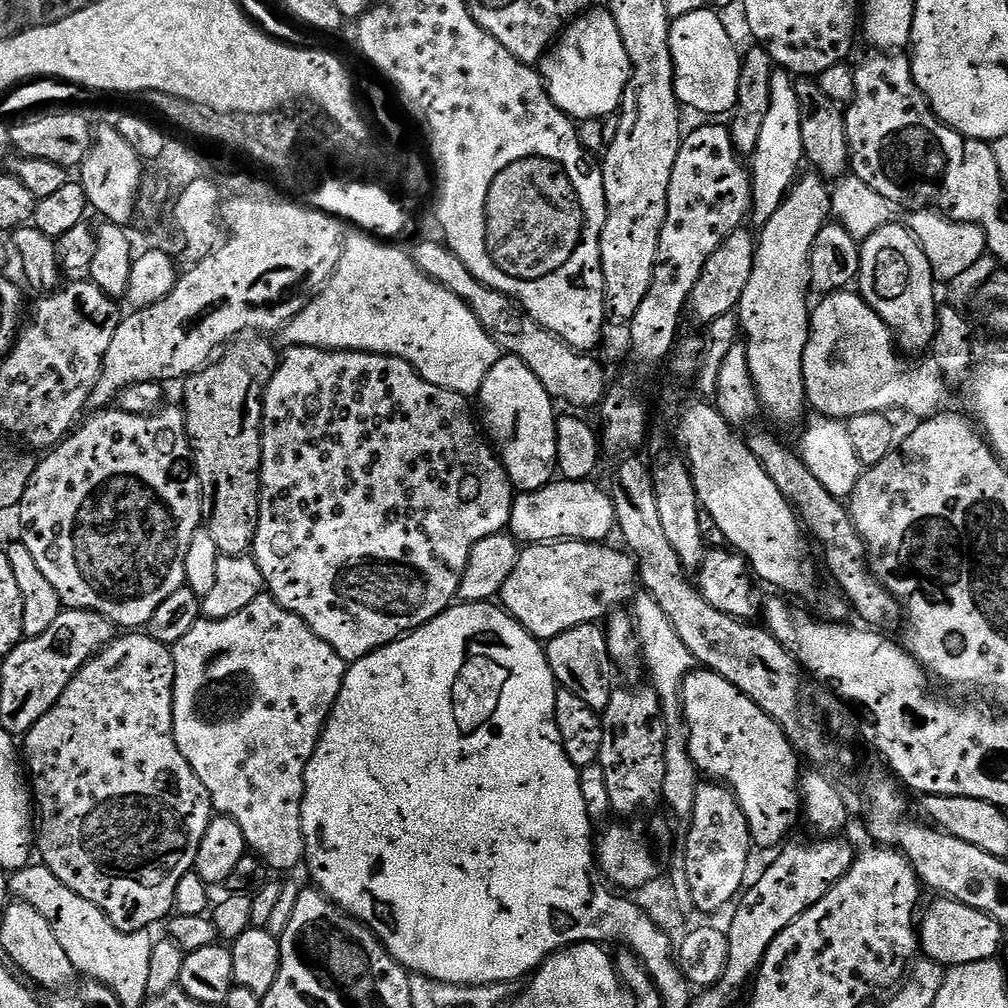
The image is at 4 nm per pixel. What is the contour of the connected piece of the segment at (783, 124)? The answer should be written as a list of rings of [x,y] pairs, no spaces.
[[[779,66],[773,67],[770,84],[769,111],[761,129],[758,145],[750,157],[752,173],[752,207],[749,221],[756,228],[764,227],[774,216],[778,206],[784,201],[787,192],[796,182],[800,164],[803,165],[805,154],[802,146],[801,115],[798,111],[798,94],[795,77]]]

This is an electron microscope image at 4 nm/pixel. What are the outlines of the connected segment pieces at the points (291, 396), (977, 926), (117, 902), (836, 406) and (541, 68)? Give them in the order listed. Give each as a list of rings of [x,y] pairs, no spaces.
[[[291,346],[283,350],[285,352],[279,357],[268,389],[264,391],[260,517],[252,552],[264,579],[267,595],[306,621],[310,630],[314,630],[314,634],[318,634],[326,646],[333,648],[338,658],[355,662],[401,636],[407,636],[452,607],[460,594],[462,574],[466,570],[470,550],[474,550],[482,538],[503,533],[507,529],[514,489],[499,455],[482,435],[477,417],[476,420],[472,417],[469,397],[426,382],[415,368],[397,356],[379,356],[373,352],[328,352],[325,348]]]
[[[936,898],[925,912],[923,909],[922,919],[918,924],[918,944],[923,955],[941,966],[969,964],[999,957],[1000,943],[1004,936],[1005,929],[1000,927],[994,917],[947,898]]]
[[[147,634],[120,635],[117,635],[111,644],[100,649],[88,663],[82,666],[82,670],[66,686],[62,698],[58,698],[58,702],[54,702],[52,709],[42,714],[38,722],[34,722],[32,729],[23,737],[22,756],[26,761],[30,791],[34,797],[35,811],[38,813],[39,859],[51,870],[54,878],[58,878],[58,882],[70,886],[74,894],[86,898],[86,902],[98,906],[98,910],[106,913],[108,921],[118,926],[118,930],[143,932],[151,929],[153,927],[151,924],[156,924],[159,920],[167,921],[170,913],[175,909],[178,882],[187,872],[193,871],[196,867],[198,846],[202,844],[202,834],[206,834],[210,826],[214,809],[206,786],[202,786],[190,762],[182,758],[182,750],[178,750],[176,740],[172,736],[172,691],[174,690],[172,648],[150,638]]]
[[[841,290],[825,295],[820,305],[815,305],[818,317],[818,330],[808,336],[804,355],[804,391],[809,405],[817,413],[830,416],[833,420],[848,421],[854,414],[888,412],[901,408],[915,418],[927,418],[941,411],[946,385],[944,377],[936,369],[935,363],[907,364],[905,357],[898,351],[893,332],[882,318],[867,304],[856,290]]]
[[[596,6],[571,21],[555,41],[554,47],[545,52],[544,59],[539,61],[538,71],[544,78],[544,88],[554,106],[571,116],[573,121],[596,120],[599,116],[610,115],[611,112],[613,115],[624,100],[628,76],[632,73],[632,63],[628,60],[622,34],[618,34],[616,19],[612,17],[611,11],[607,7]]]

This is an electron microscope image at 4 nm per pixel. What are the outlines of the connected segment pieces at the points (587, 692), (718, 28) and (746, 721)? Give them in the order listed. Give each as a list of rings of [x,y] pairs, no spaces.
[[[599,623],[574,626],[558,634],[553,640],[547,641],[546,651],[550,670],[556,675],[557,685],[578,694],[578,698],[582,698],[586,706],[603,714],[614,691],[614,665],[610,658],[605,629]]]
[[[701,6],[690,14],[682,14],[671,21],[668,29],[674,90],[676,99],[685,109],[693,108],[704,118],[724,118],[736,107],[741,49],[736,49],[719,11]]]
[[[693,670],[685,678],[680,696],[684,721],[689,730],[688,752],[697,772],[709,781],[719,782],[732,790],[738,806],[742,806],[742,814],[746,814],[752,843],[757,849],[779,849],[791,837],[788,835],[796,819],[799,821],[802,816],[802,760],[792,747],[788,733],[779,721],[770,718],[770,714],[766,714],[766,710],[759,708],[749,696],[743,696],[738,686],[726,682],[726,678],[716,672]]]

